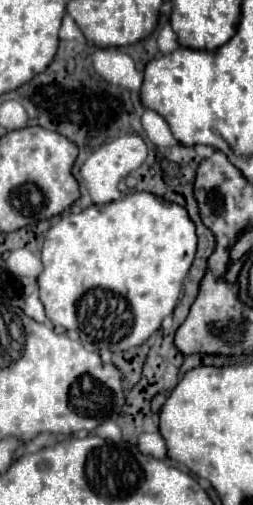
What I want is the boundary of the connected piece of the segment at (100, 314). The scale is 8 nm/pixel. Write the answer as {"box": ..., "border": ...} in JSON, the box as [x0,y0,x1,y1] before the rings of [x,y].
{"box":[39,192,197,352],"border":[[[129,192],[125,198],[121,200],[115,200],[111,204],[95,204],[87,210],[83,210],[81,214],[67,214],[63,216],[55,226],[49,228],[47,232],[47,240],[43,244],[43,252],[41,252],[41,260],[43,260],[43,272],[39,276],[39,290],[41,290],[41,302],[45,306],[45,314],[47,318],[53,322],[53,326],[61,326],[65,330],[73,330],[81,336],[81,340],[85,344],[93,344],[95,348],[107,348],[111,352],[125,352],[129,348],[135,348],[135,346],[141,346],[147,342],[147,338],[157,332],[161,328],[161,322],[165,316],[173,314],[175,310],[175,304],[179,300],[179,294],[181,294],[181,284],[183,284],[183,278],[187,276],[189,268],[191,268],[191,262],[195,258],[195,250],[197,250],[197,236],[195,236],[195,226],[193,222],[189,220],[187,216],[187,210],[179,204],[173,204],[173,202],[167,202],[163,200],[161,196],[155,196],[155,194],[149,194],[149,192]]]}

